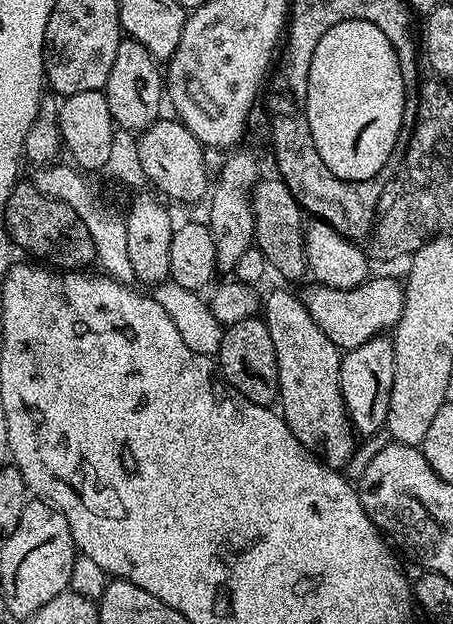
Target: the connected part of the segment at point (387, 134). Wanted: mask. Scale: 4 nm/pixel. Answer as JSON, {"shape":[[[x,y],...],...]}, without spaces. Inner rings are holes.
{"shape":[[[369,21],[333,25],[313,53],[305,108],[321,161],[337,179],[372,179],[393,153],[401,113],[405,113],[405,81],[389,37]]]}

